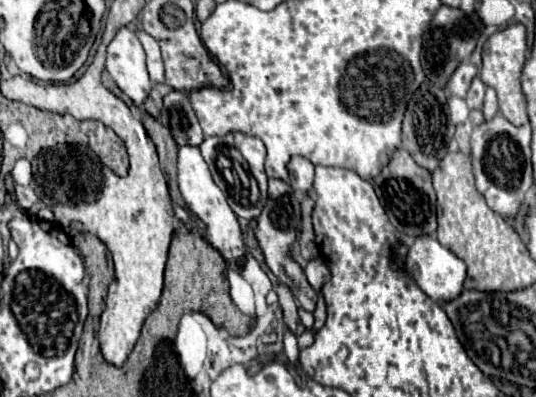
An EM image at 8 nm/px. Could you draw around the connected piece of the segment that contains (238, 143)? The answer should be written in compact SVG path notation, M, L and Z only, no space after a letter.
M233 133L233 147L243 155L249 165L251 175L257 179L261 189L261 201L267 201L267 175L263 169L265 163L265 145L257 137L249 137L243 133Z

